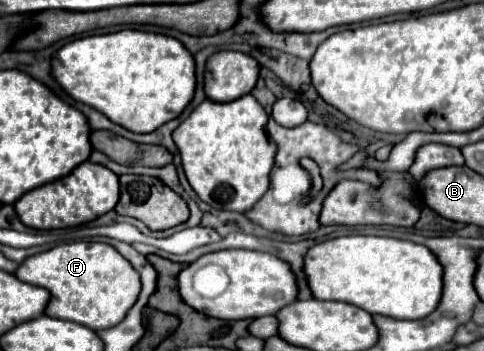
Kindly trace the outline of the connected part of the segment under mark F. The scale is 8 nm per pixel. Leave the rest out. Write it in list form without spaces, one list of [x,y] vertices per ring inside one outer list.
[[[64,243],[24,259],[16,273],[20,281],[50,291],[44,315],[80,323],[92,331],[118,325],[140,293],[140,275],[108,243]]]

